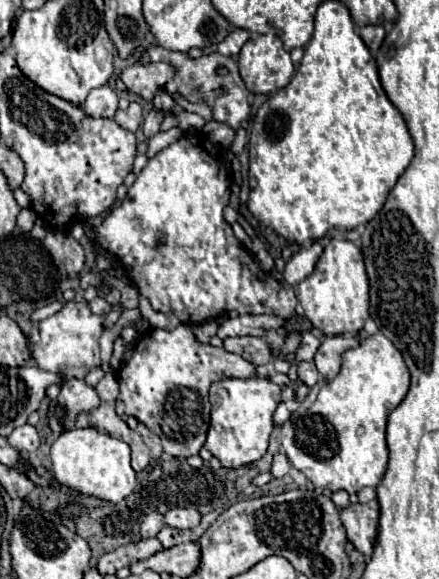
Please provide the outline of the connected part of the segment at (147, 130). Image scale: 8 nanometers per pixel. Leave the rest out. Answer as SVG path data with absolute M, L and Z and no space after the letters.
M152 109L148 115L146 115L146 119L144 119L144 125L142 125L142 129L144 129L144 135L146 137L152 137L152 135L156 135L158 131L160 131L160 125L162 125L162 119L164 119L166 115L162 113L162 111L158 111L158 109Z

